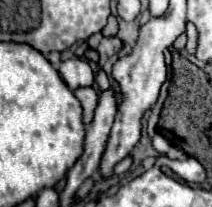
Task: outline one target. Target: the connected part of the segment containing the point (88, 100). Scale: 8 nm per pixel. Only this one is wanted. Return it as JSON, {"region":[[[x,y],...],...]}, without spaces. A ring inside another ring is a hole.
{"region":[[[84,87],[84,89],[76,89],[74,95],[80,99],[82,109],[84,109],[84,125],[88,127],[94,119],[94,109],[98,103],[98,93],[92,87]]]}

